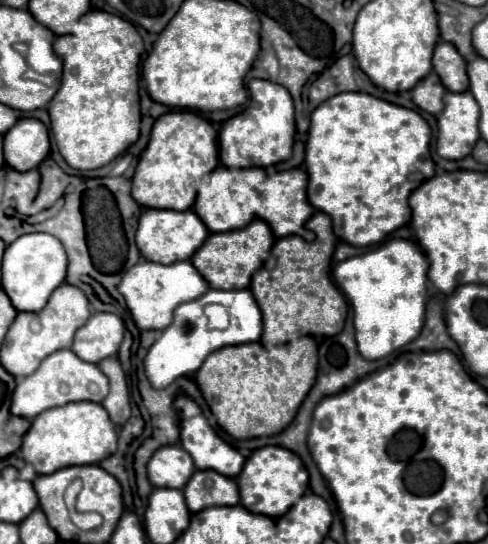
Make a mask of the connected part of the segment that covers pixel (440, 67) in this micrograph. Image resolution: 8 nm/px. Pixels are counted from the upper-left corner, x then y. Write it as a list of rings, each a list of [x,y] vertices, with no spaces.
[[[440,41],[436,45],[432,65],[448,91],[466,91],[468,89],[466,61],[452,43]]]

